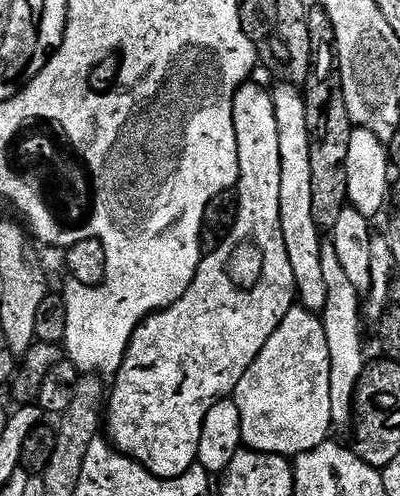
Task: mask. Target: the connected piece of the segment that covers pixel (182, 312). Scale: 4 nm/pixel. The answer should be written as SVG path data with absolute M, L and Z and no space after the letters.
M247 81L238 88L232 105L232 121L236 125L236 149L238 150L238 185L234 225L217 247L209 253L203 254L202 264L194 274L192 285L188 285L188 293L184 293L184 297L180 297L180 301L176 301L171 307L166 307L163 311L155 311L132 333L122 367L118 370L117 375L113 376L114 388L112 386L109 388L108 402L104 407L104 431L109 442L121 455L135 459L145 471L150 471L158 479L178 479L189 467L197 464L200 429L204 425L204 417L208 417L208 409L212 409L212 405L216 405L216 401L233 396L240 377L244 377L244 373L250 368L252 361L256 361L260 349L264 349L268 337L272 337L272 333L276 333L280 321L284 321L284 317L296 305L292 261L288 261L288 249L284 245L284 233L280 229L280 133L276 129L274 96L269 90L265 91L260 84L254 82Z

